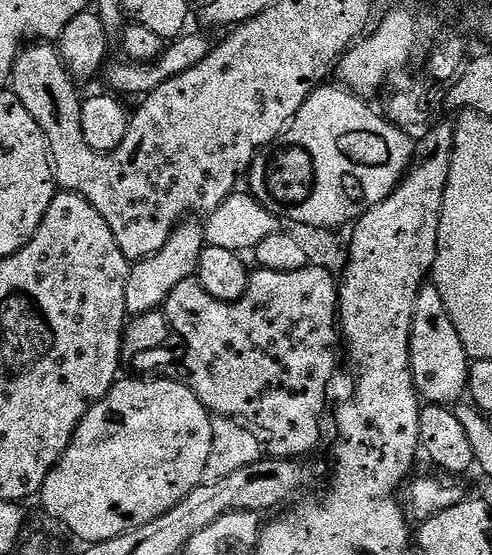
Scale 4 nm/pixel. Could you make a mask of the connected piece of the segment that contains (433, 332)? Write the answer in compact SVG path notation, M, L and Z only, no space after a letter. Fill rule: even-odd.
M432 284L422 286L415 300L409 355L413 385L426 403L452 407L466 397L471 359L463 348L463 340L459 340L459 332L455 332L455 324L451 324L451 316L447 312L447 304L443 304L443 296L439 296Z

